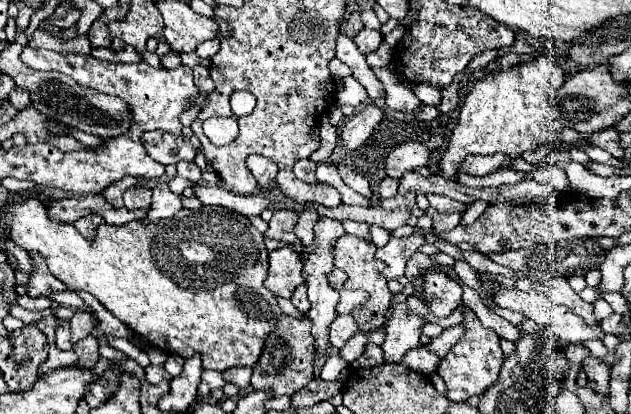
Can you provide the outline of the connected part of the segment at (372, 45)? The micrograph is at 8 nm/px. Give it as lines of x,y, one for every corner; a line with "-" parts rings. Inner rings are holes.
362,28
356,36
354,36
354,42
358,46
358,50
362,54
368,54
372,50
376,50
380,44
382,44
382,34
376,32
376,30
370,30
370,28

